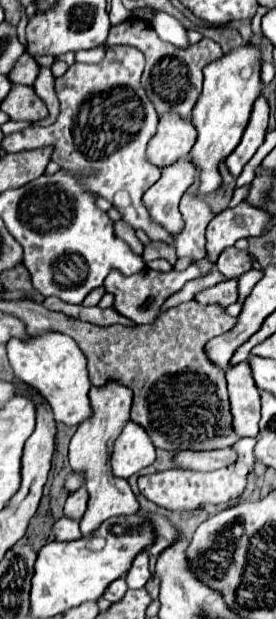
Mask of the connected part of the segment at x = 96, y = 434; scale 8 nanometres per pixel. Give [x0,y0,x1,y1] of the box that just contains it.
[70,382,140,536]

